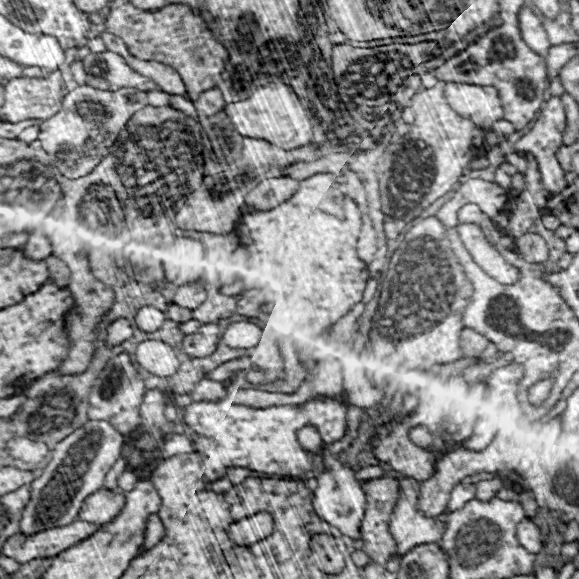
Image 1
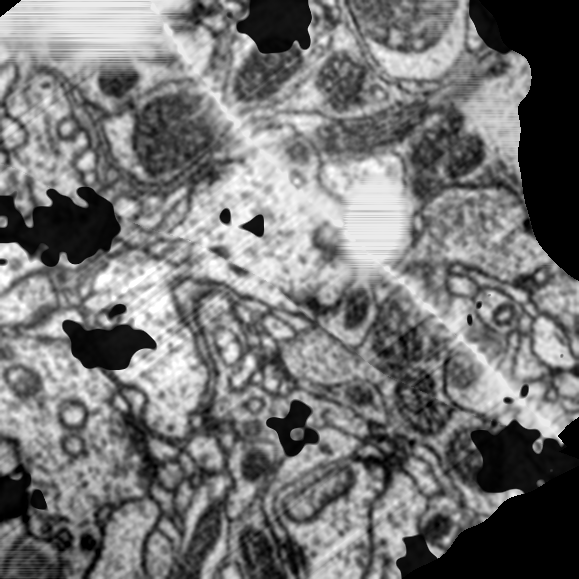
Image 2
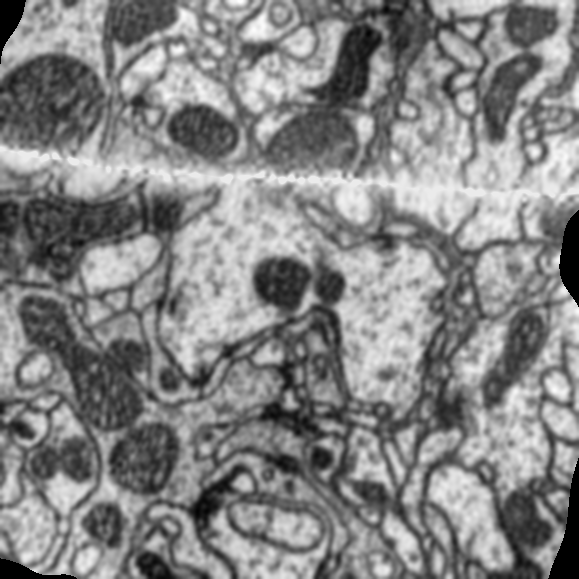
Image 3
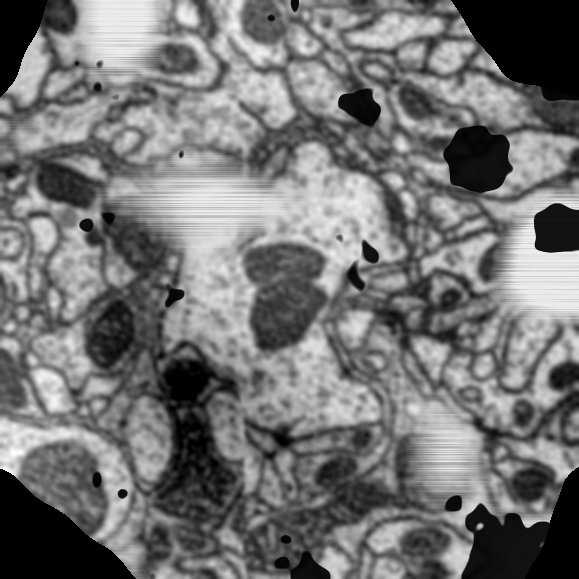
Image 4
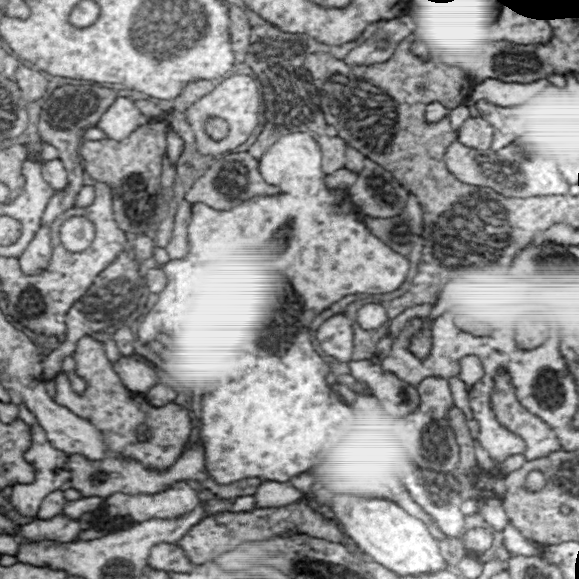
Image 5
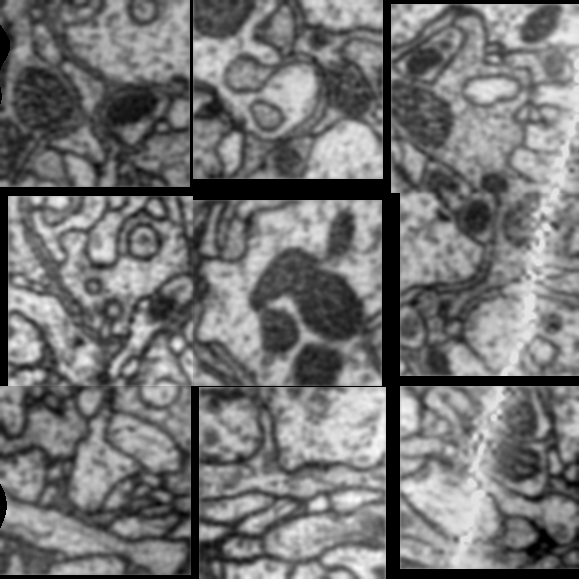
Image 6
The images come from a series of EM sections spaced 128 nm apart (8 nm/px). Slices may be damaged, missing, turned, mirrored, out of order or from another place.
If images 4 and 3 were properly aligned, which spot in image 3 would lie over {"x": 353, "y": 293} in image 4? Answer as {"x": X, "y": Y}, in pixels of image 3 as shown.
{"x": 302, "y": 348}

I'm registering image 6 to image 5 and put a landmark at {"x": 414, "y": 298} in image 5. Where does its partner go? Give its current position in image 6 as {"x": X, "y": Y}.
{"x": 489, "y": 291}

